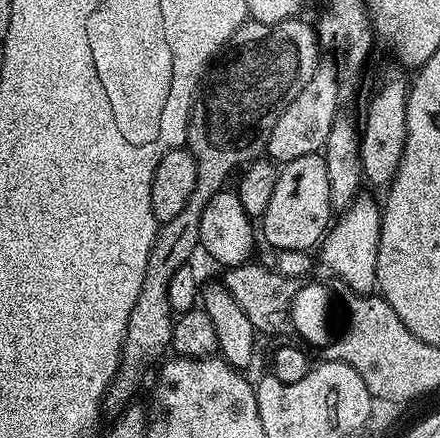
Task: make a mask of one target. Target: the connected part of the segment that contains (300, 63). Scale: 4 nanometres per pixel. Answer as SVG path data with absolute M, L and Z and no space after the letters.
M247 21L231 37L230 42L222 48L220 54L213 60L207 70L200 90L194 100L194 107L190 111L190 124L186 134L186 147L194 154L196 161L196 189L192 189L192 197L188 197L188 205L172 217L172 221L161 224L158 236L154 239L152 253L148 253L148 269L144 285L140 285L140 297L136 297L136 305L132 305L132 313L128 317L128 329L122 342L122 362L118 365L118 372L106 391L104 411L107 416L117 417L122 410L135 402L138 386L142 383L142 374L153 368L167 354L170 338L174 328L175 312L168 305L168 281L172 281L176 269L187 266L191 262L194 250L199 250L200 217L204 213L204 205L212 201L215 193L227 186L226 178L239 169L245 168L265 152L266 142L272 133L272 125L276 125L276 117L292 105L296 93L312 81L316 69L320 65L318 51L318 32L313 26L299 21L284 23L256 23Z

